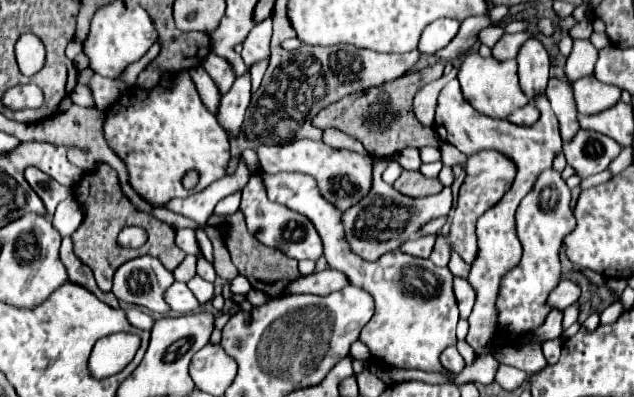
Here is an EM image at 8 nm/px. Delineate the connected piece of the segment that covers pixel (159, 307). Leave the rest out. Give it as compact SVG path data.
M139 256L119 266L113 280L113 294L123 302L145 306L151 312L169 314L171 310L163 294L173 282L173 274L155 256Z

